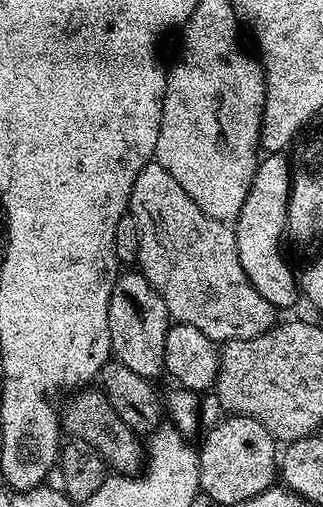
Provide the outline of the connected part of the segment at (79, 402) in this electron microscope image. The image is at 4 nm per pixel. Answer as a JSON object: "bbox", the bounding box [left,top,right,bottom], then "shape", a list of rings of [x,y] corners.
{"bbox":[60,388,144,475],"shape":[[[83,388],[73,395],[74,398],[67,404],[66,410],[61,411],[60,426],[63,431],[71,434],[71,439],[77,440],[81,445],[91,449],[111,471],[119,475],[135,475],[144,462],[144,446],[139,435],[112,412],[112,404],[104,397],[101,389]]]}

